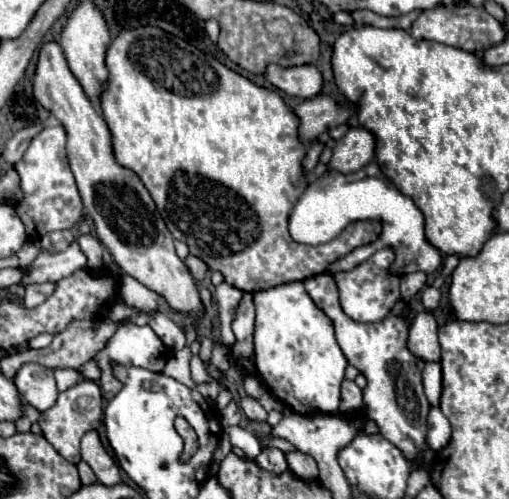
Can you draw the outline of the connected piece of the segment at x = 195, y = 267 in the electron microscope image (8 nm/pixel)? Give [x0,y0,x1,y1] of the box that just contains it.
[185,255,209,281]

